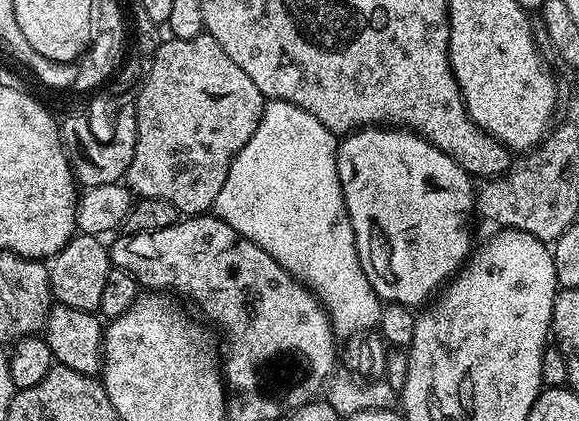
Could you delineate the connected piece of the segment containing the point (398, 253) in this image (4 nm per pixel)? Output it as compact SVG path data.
M379 131L350 134L341 141L341 159L350 160L350 176L348 172L344 180L346 209L352 222L360 264L378 299L416 306L430 288L440 278L449 277L467 255L466 242L470 232L466 229L465 218L458 216L458 212L466 212L469 208L471 211L472 192L467 189L470 180L466 169L461 168L451 156L443 155L438 148L419 137L408 132L376 132Z

